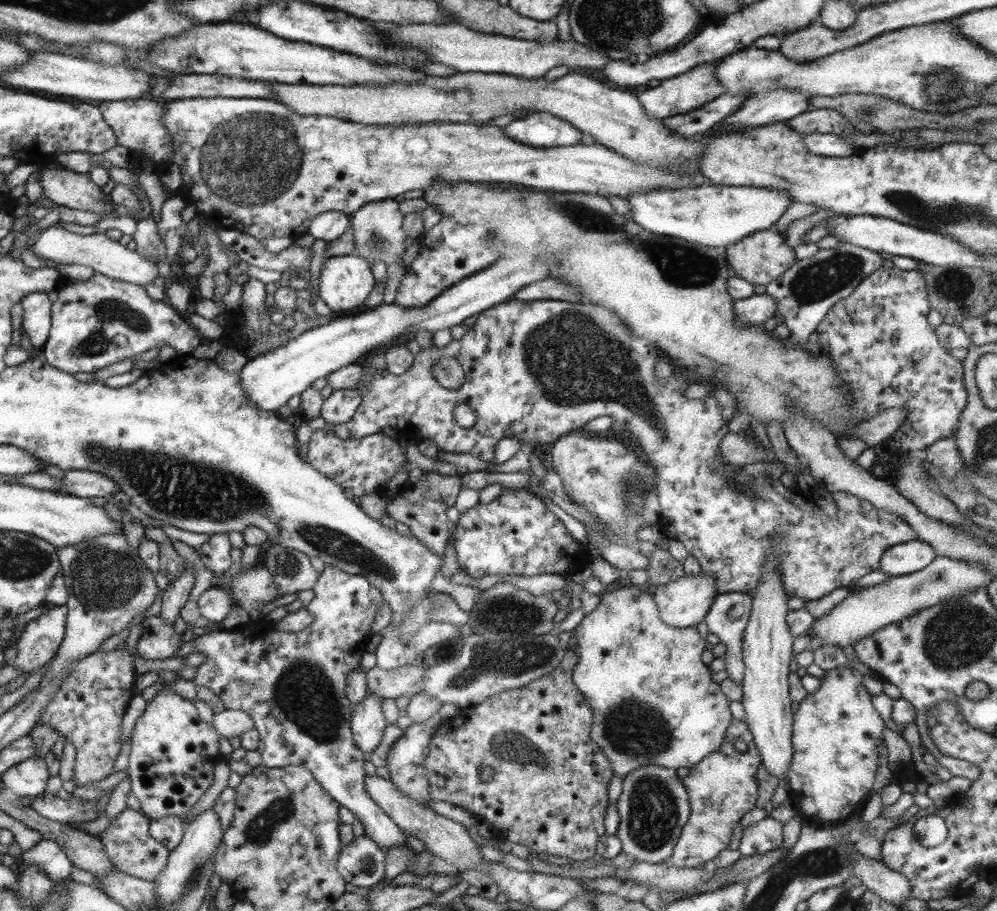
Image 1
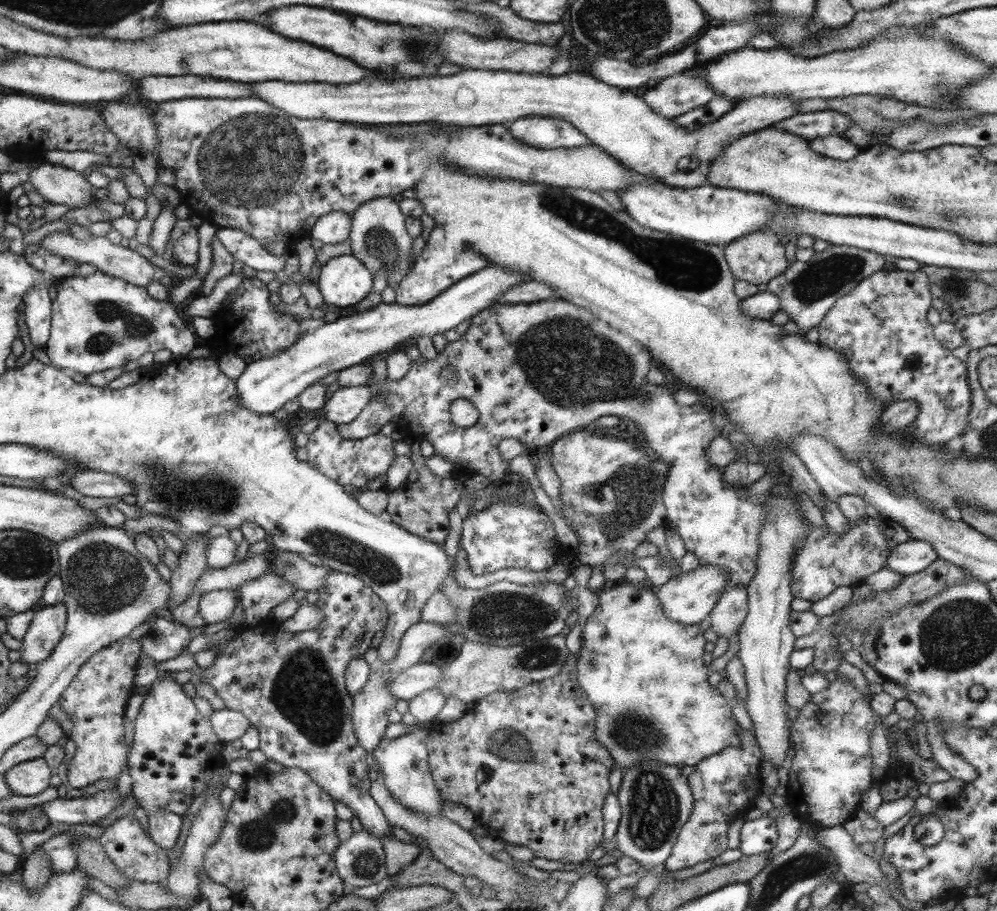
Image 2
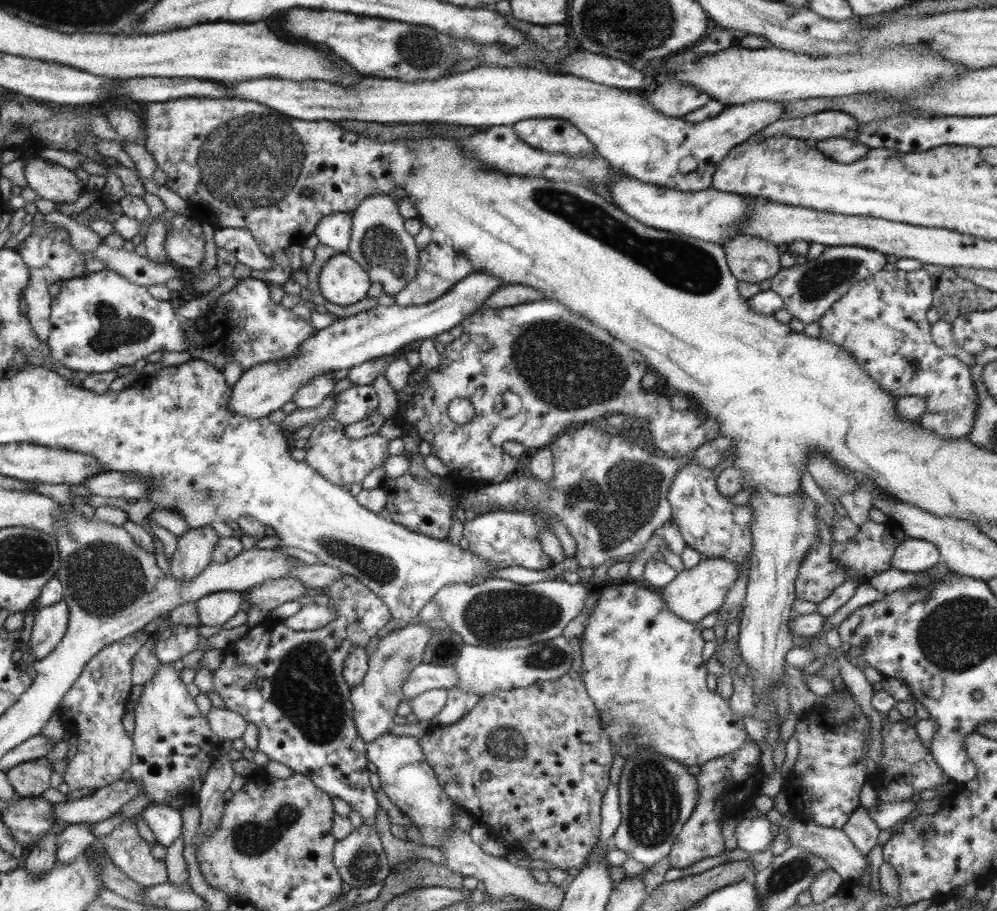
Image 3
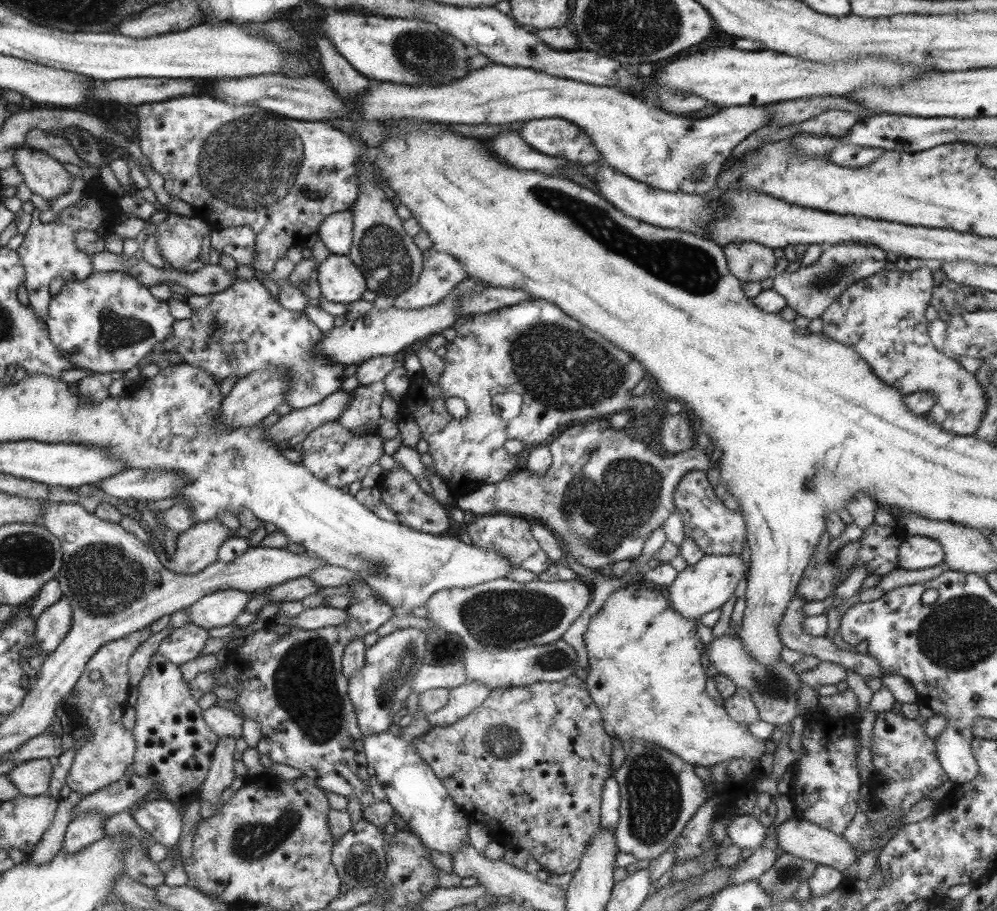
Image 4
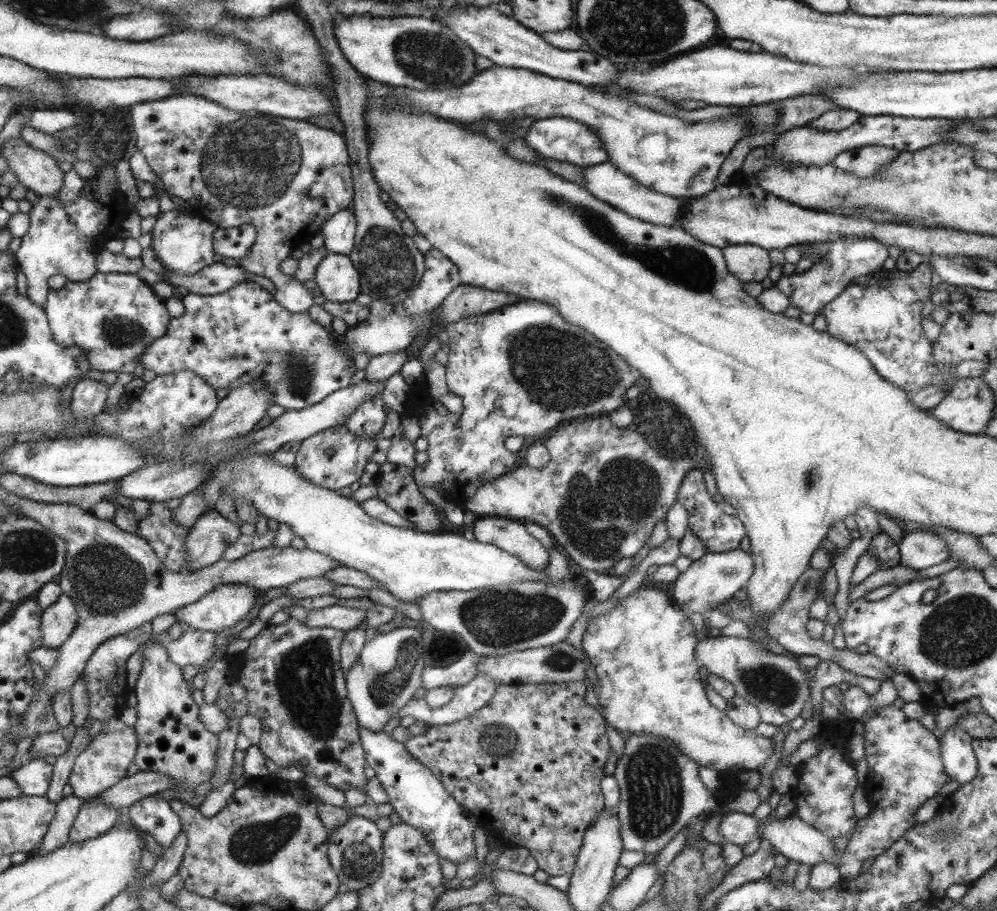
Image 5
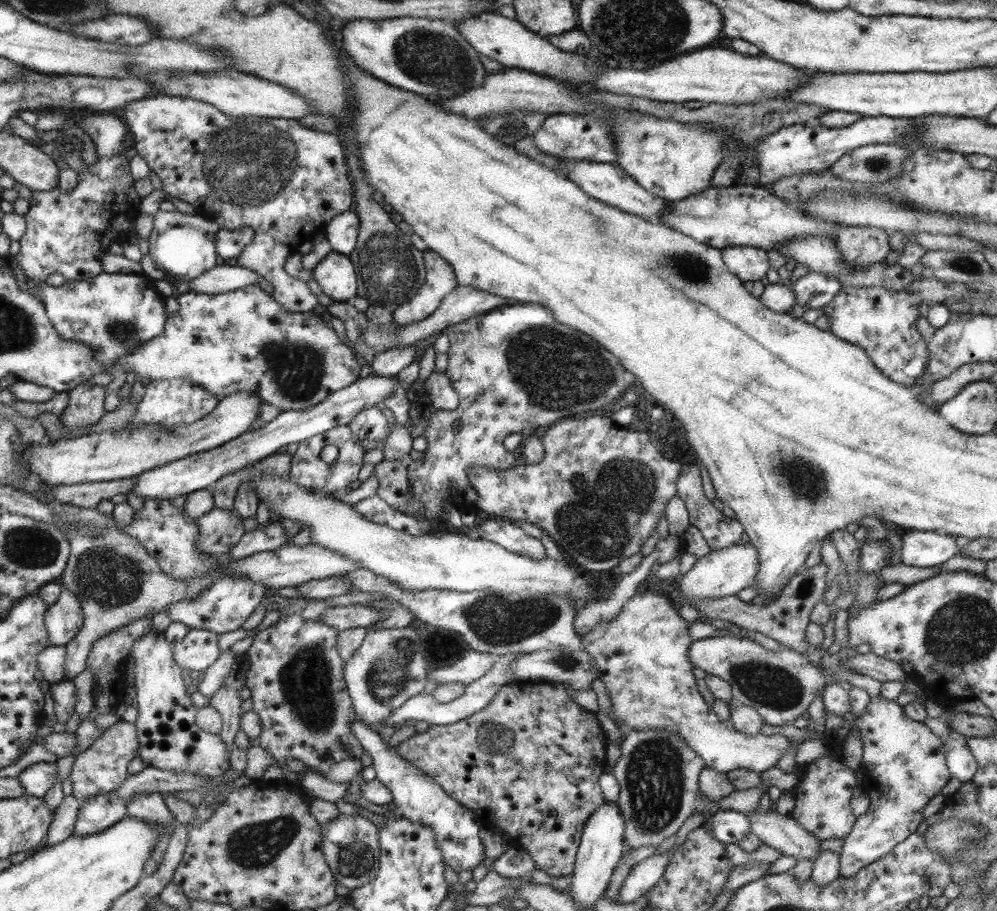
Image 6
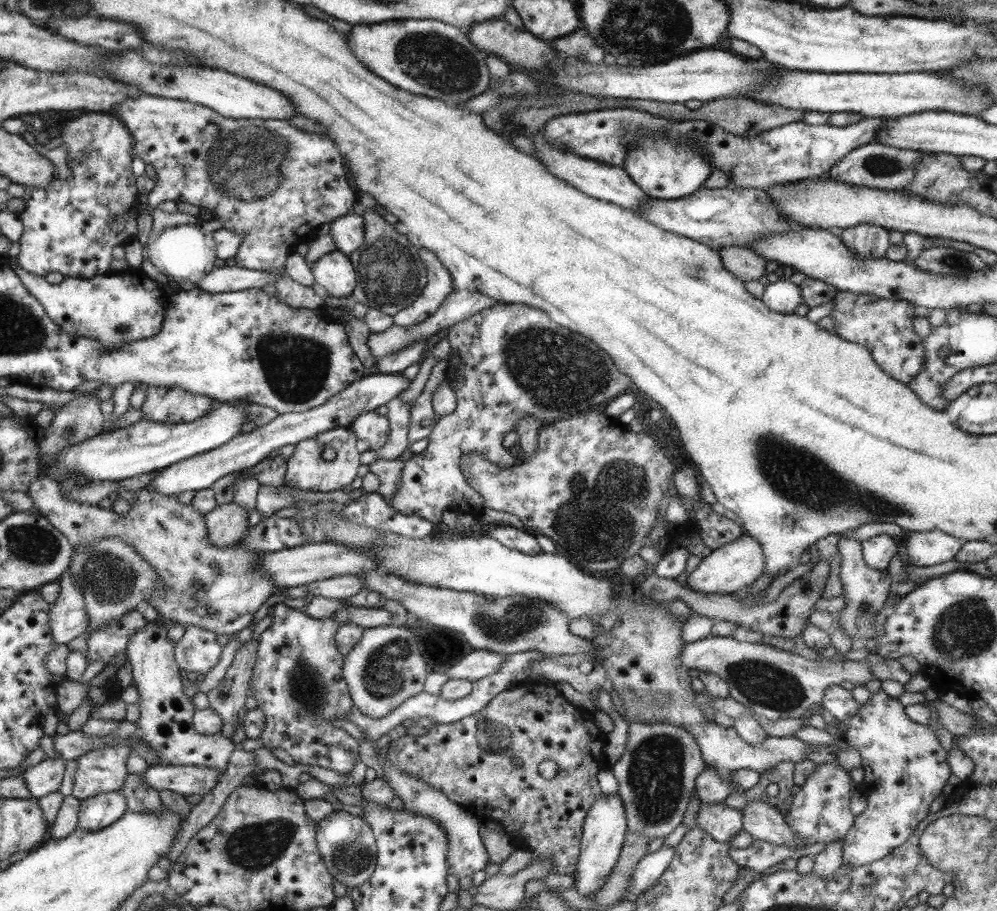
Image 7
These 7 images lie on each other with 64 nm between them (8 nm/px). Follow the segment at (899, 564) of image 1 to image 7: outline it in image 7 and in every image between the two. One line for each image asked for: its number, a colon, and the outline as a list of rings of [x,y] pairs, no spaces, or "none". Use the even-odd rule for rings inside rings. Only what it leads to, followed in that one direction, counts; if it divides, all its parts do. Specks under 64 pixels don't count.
2: [[[907,540],[889,552],[885,568],[903,576],[913,576],[917,572],[923,572],[937,558],[937,552],[927,542]]]
3: [[[903,540],[891,558],[891,568],[907,572],[907,574],[921,574],[935,566],[941,560],[939,550],[925,542],[925,540]]]
4: [[[913,536],[905,538],[897,548],[899,570],[927,570],[943,562],[943,550],[935,540]]]
5: [[[913,532],[899,542],[899,564],[913,570],[925,570],[937,566],[949,558],[949,550],[939,536],[929,532]]]
6: [[[911,532],[901,538],[901,564],[935,568],[957,554],[957,546],[945,532]]]
7: [[[937,530],[925,534],[909,534],[909,538],[905,540],[905,554],[907,554],[905,564],[925,568],[941,562],[951,562],[955,554],[963,548],[961,544],[963,542]]]

